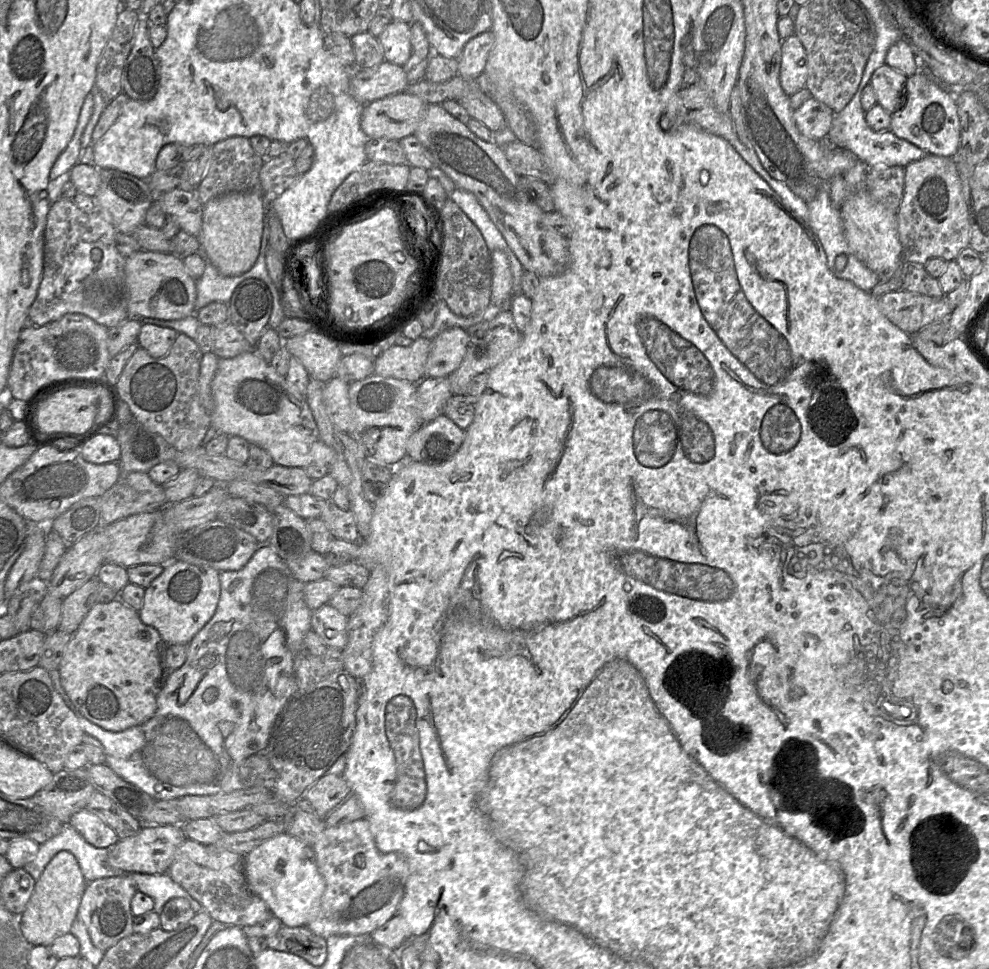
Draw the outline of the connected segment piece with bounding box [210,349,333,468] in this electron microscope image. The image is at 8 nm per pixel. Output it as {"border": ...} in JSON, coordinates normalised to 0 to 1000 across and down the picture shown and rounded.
{"border":[[[258,360],[236,369],[222,369],[213,395],[216,422],[213,441],[230,450],[242,450],[267,463],[276,478],[288,482],[334,481],[337,465],[324,453],[322,441],[308,410],[265,370]]]}

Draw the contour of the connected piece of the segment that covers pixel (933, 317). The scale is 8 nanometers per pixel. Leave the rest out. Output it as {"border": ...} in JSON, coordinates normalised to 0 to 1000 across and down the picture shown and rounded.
{"border":[[[916,299],[893,303],[887,311],[900,332],[919,346],[927,345],[945,331],[957,330],[967,317],[956,303],[943,308]]]}

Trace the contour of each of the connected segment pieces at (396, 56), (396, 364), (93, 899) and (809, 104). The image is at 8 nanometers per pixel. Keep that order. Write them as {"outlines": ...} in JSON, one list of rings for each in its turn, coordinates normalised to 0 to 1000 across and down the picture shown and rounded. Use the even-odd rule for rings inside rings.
{"outlines":[[[[397,21],[381,39],[387,50],[388,63],[407,68],[417,57],[415,25]]],[[[424,348],[413,358],[397,356],[378,372],[378,386],[410,392],[418,396],[424,395],[430,389],[430,377],[436,355],[436,351]]],[[[130,903],[100,906],[88,912],[78,946],[84,950],[99,979],[107,982],[121,969],[135,963],[132,929],[139,920],[139,913]]],[[[819,100],[803,114],[802,122],[812,140],[820,144],[835,146],[844,118],[839,110]]]]}

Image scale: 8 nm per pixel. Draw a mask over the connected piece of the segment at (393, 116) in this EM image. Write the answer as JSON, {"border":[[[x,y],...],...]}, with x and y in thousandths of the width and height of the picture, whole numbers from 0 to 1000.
{"border":[[[412,95],[399,96],[369,107],[364,131],[372,142],[403,146],[419,138],[432,108]]]}

